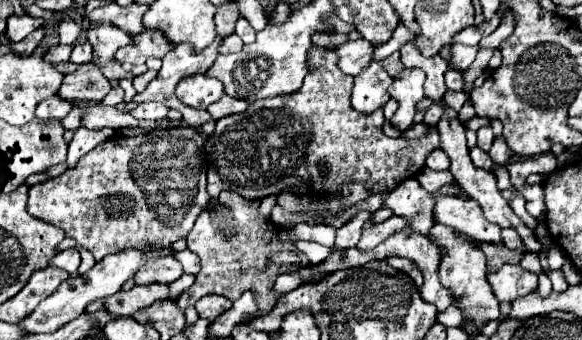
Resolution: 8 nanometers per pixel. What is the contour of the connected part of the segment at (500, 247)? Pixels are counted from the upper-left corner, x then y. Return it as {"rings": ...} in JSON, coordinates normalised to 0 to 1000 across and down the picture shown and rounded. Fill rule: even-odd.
{"rings":[[[818,706],[821,729],[835,747],[835,776],[838,776],[838,800],[852,800],[859,794],[863,776],[890,776],[897,765],[897,735],[876,735],[866,718],[825,718]]]}

